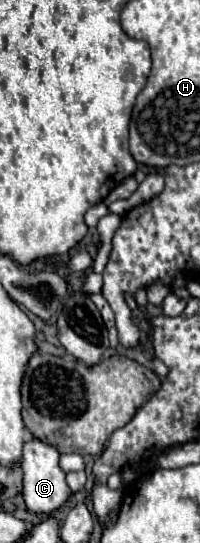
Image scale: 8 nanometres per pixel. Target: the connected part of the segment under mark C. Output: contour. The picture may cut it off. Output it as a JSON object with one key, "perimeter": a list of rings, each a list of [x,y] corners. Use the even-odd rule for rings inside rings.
{"perimeter":[[[32,439],[24,445],[24,457],[22,457],[22,471],[24,471],[24,501],[28,511],[36,515],[50,515],[52,511],[60,509],[72,495],[70,487],[66,485],[66,473],[58,465],[60,453],[50,447],[44,441]]]}

